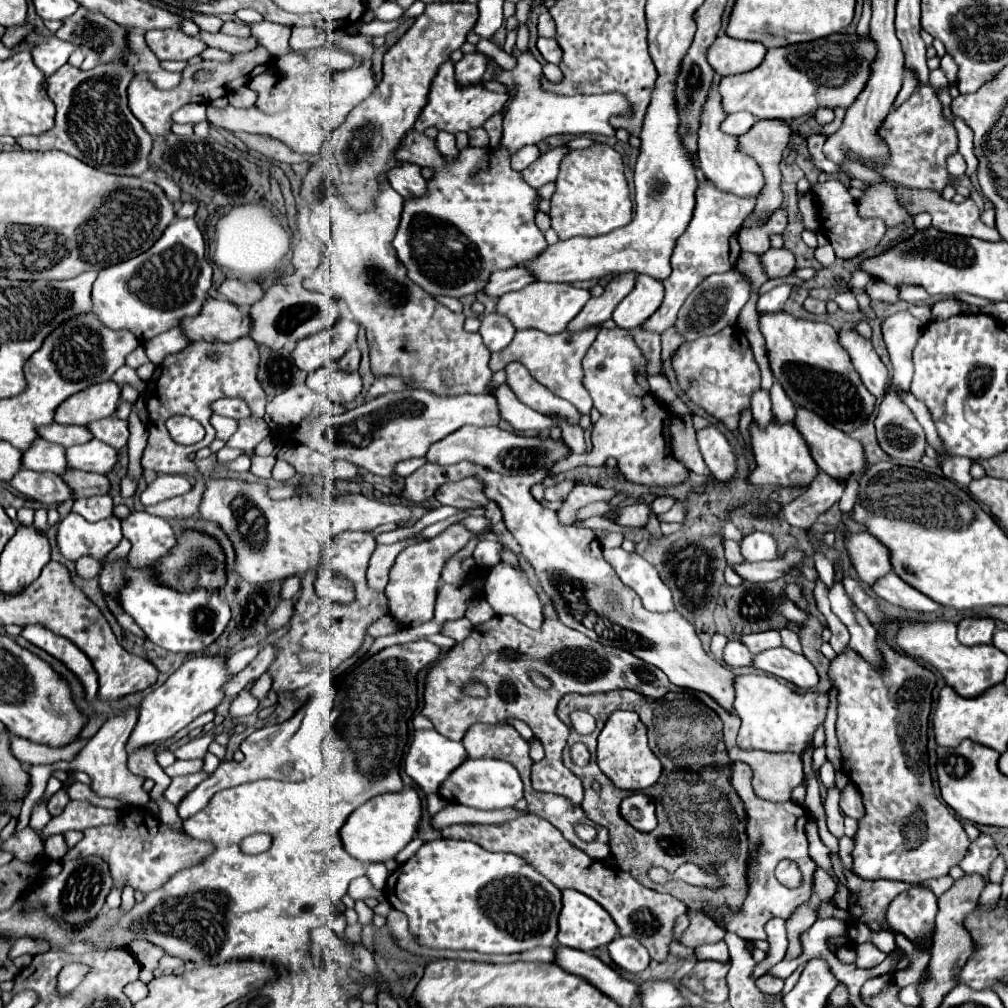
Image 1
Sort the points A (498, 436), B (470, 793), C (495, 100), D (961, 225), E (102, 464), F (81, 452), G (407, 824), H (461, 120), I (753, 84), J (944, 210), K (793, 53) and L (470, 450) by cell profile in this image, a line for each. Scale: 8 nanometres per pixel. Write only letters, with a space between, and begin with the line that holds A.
A L
B
C H
D J
E F
G
I K

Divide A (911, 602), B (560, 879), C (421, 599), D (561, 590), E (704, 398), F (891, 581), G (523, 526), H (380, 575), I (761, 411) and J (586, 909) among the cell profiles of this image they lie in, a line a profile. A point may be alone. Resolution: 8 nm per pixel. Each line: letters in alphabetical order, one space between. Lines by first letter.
A F
B
C
D G
E
H
I
J

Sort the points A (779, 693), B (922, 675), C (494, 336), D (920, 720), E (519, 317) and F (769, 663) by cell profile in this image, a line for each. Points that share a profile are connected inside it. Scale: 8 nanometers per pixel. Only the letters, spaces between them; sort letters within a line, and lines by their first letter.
A
B D
C
E
F

